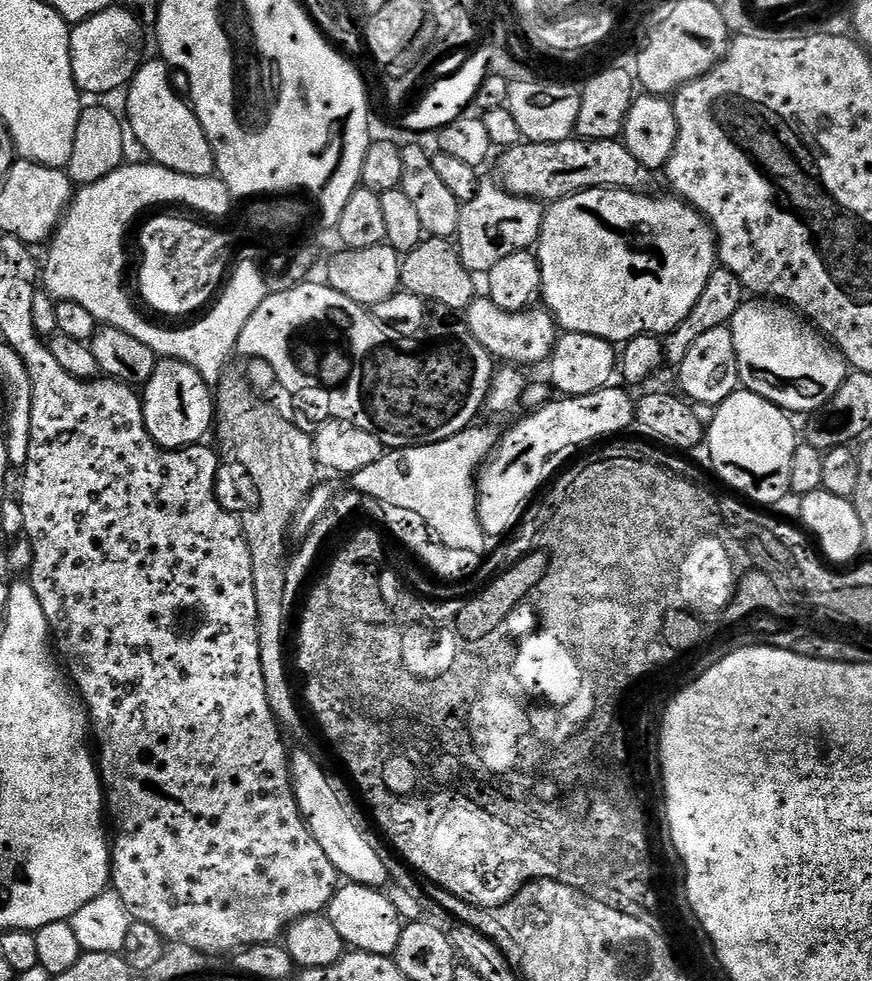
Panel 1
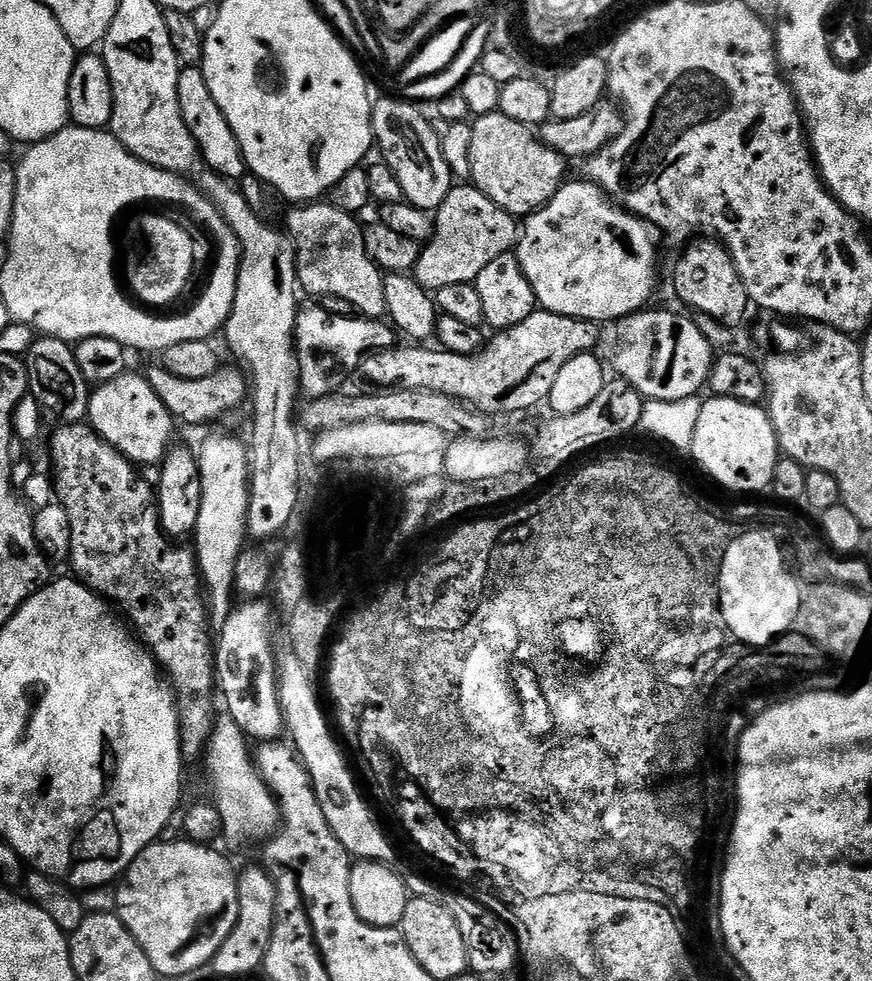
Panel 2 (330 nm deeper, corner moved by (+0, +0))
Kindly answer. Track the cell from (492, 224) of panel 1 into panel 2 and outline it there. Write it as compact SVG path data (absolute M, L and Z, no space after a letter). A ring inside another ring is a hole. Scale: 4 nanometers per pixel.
M464 182L454 186L442 202L442 206L434 213L434 231L431 240L427 241L420 249L420 257L414 269L416 280L423 288L435 293L442 286L458 286L459 284L471 284L476 281L478 274L486 270L489 262L494 258L502 258L502 254L512 252L518 243L518 220L511 216L498 202L490 202L482 190L478 190L471 183Z

